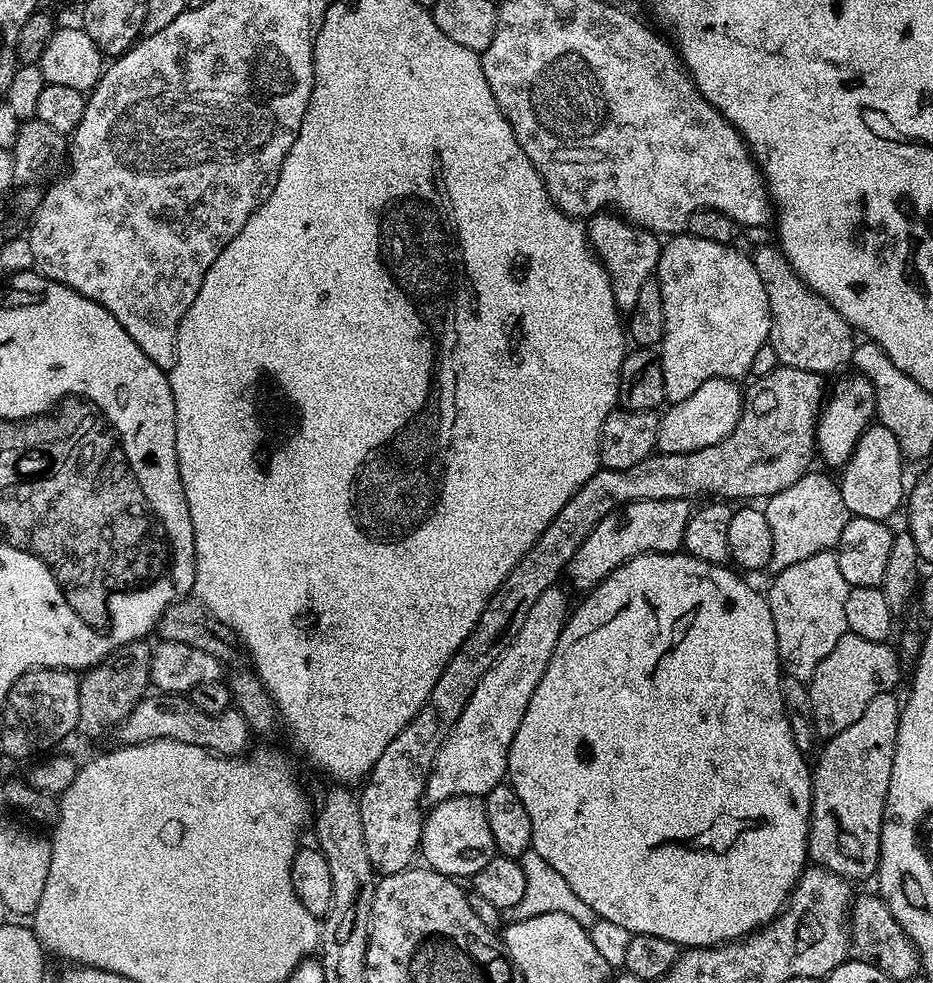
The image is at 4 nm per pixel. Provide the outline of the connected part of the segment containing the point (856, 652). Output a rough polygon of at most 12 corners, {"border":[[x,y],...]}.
{"border":[[847,631],[807,681],[816,735],[837,736],[892,692],[891,643]]}

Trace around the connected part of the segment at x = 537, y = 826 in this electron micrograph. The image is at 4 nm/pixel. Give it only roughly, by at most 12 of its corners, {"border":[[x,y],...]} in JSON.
{"border":[[765,593],[571,609],[507,783],[599,919],[775,920],[812,768]]}

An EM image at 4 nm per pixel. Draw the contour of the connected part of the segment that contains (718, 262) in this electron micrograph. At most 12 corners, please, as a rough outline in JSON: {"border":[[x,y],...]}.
{"border":[[676,234],[654,279],[665,401],[768,344],[751,255]]}

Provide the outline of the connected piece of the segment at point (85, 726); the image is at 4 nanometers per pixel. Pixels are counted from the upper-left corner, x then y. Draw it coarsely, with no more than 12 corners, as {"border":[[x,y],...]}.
{"border":[[135,640],[79,677],[79,735],[120,727],[149,695],[153,645]]}

